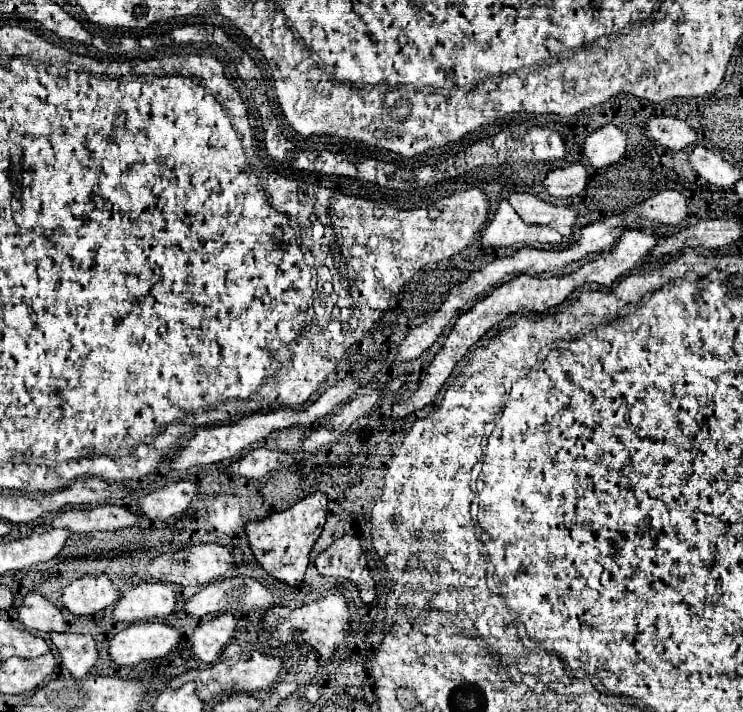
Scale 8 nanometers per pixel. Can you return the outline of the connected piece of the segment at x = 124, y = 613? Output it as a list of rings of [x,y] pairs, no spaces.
[[[142,583],[126,591],[114,607],[116,621],[136,623],[150,619],[164,619],[174,613],[178,603],[176,591],[166,583]]]

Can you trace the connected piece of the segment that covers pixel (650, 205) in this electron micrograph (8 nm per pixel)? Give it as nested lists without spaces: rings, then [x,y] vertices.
[[[674,189],[660,191],[658,195],[646,199],[638,209],[640,209],[640,217],[668,225],[678,225],[690,215],[688,197],[684,197],[682,191],[674,191]]]

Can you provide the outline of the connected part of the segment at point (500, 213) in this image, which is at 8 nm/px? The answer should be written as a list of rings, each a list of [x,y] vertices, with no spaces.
[[[504,199],[488,227],[482,233],[482,245],[488,247],[516,247],[534,243],[560,243],[562,235],[548,225],[528,225],[520,219],[514,207]]]

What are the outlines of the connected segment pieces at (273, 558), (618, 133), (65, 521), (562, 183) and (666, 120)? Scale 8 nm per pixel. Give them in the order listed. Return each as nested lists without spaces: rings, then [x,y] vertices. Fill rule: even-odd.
[[[316,491],[286,511],[272,513],[270,517],[256,521],[256,523],[248,523],[246,533],[248,533],[248,541],[250,541],[250,547],[252,547],[258,563],[278,581],[284,581],[288,585],[302,583],[308,561],[310,561],[312,545],[316,543],[318,535],[322,533],[322,527],[326,521],[326,511],[328,511],[328,497],[320,491]]]
[[[608,123],[594,133],[590,133],[584,141],[584,153],[590,159],[592,167],[608,167],[616,163],[626,151],[626,135],[614,123]]]
[[[96,505],[94,509],[68,509],[58,513],[52,523],[50,529],[54,527],[64,527],[70,533],[106,533],[106,531],[116,531],[120,527],[130,527],[138,521],[142,521],[144,517],[128,511],[122,505]]]
[[[582,161],[570,163],[568,167],[554,169],[546,175],[544,187],[554,197],[576,197],[586,187],[586,167]]]
[[[654,117],[648,123],[646,133],[650,139],[660,143],[662,147],[670,147],[674,151],[688,147],[698,137],[696,129],[692,129],[690,125],[686,125],[684,121],[674,119],[674,117]]]

